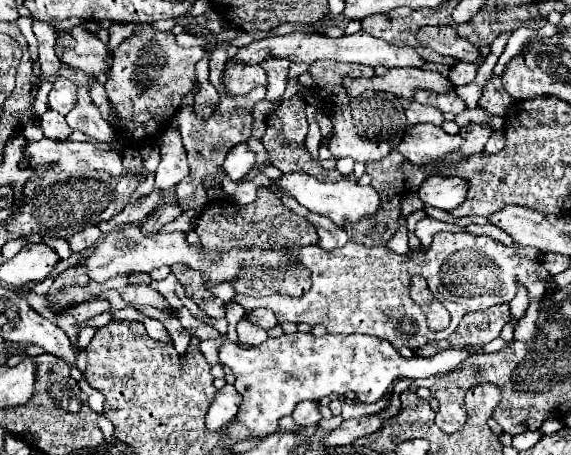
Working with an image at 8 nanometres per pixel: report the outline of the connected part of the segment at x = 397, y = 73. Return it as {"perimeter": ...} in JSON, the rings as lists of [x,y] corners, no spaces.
{"perimeter":[[[391,68],[383,78],[345,78],[345,88],[351,96],[359,96],[365,90],[381,90],[391,92],[399,98],[413,98],[415,90],[429,90],[429,92],[451,92],[455,86],[451,84],[449,76],[439,72],[427,72],[421,68]]]}

